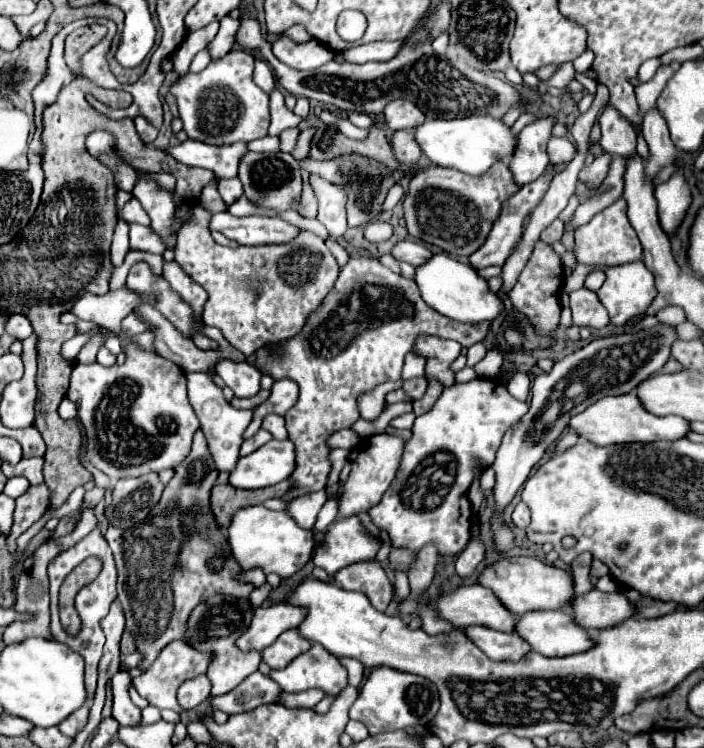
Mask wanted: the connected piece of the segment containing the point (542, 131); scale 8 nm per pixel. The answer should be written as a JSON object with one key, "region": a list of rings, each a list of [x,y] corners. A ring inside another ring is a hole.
{"region":[[[547,117],[547,119],[539,119],[527,125],[519,133],[519,151],[509,159],[513,181],[519,187],[535,181],[549,165],[545,147],[551,137],[553,125],[555,125],[555,117]]]}

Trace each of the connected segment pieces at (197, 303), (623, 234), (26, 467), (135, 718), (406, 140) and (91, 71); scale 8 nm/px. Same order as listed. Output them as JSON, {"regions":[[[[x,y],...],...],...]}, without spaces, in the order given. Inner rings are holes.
{"regions":[[[[165,261],[163,263],[163,277],[171,283],[173,291],[177,291],[181,295],[183,301],[191,303],[191,307],[195,309],[197,319],[201,319],[201,311],[203,311],[203,303],[207,301],[207,293],[203,291],[203,287],[199,283],[195,283],[175,261]]],[[[617,199],[615,203],[611,203],[609,207],[599,211],[587,225],[583,225],[583,227],[579,227],[579,231],[575,231],[573,255],[575,255],[577,263],[601,265],[601,267],[611,267],[611,265],[621,265],[621,263],[641,259],[643,249],[641,249],[641,243],[639,243],[635,229],[631,227],[631,223],[627,219],[625,199]]],[[[31,457],[31,459],[21,459],[17,465],[11,465],[7,461],[3,461],[3,475],[5,477],[15,477],[15,475],[23,475],[29,479],[29,483],[41,483],[43,481],[43,457]]],[[[123,671],[115,673],[113,685],[113,717],[121,727],[137,727],[141,721],[141,709],[131,703],[129,696],[129,681],[131,677]]],[[[397,131],[393,135],[393,155],[399,159],[399,165],[407,165],[405,173],[411,173],[417,167],[417,161],[421,157],[421,147],[415,141],[413,131]]],[[[83,19],[83,25],[87,25],[87,21],[95,21],[95,23],[101,23],[101,25],[107,25],[109,33],[107,33],[107,37],[99,45],[95,45],[91,51],[87,51],[83,55],[83,75],[87,79],[91,79],[93,83],[101,85],[101,87],[127,91],[127,85],[123,85],[123,83],[119,83],[115,79],[115,75],[111,73],[109,63],[107,63],[107,53],[111,49],[111,41],[115,37],[117,25],[113,21],[107,21],[107,19]]]]}

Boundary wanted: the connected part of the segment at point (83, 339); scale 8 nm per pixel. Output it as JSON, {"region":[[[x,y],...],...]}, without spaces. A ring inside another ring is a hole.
{"region":[[[96,327],[92,332],[89,334],[81,334],[76,335],[75,337],[67,340],[63,346],[61,353],[64,358],[66,358],[69,361],[76,361],[76,357],[82,347],[89,341],[89,339],[98,332],[99,328]]]}

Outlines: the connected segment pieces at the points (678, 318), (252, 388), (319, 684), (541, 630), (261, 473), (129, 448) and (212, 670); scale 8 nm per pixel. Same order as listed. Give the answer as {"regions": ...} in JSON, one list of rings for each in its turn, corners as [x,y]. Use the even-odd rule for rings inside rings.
{"regions":[[[[665,307],[657,313],[657,319],[667,325],[679,325],[685,321],[685,315],[683,315],[683,311],[679,311],[679,307]]],[[[221,359],[215,365],[215,371],[223,379],[223,383],[237,395],[237,397],[253,397],[261,385],[261,373],[251,367],[249,363],[235,363],[231,359]]],[[[313,643],[311,649],[297,659],[293,659],[285,669],[273,669],[269,673],[273,681],[281,685],[285,693],[297,693],[297,691],[307,691],[307,689],[321,689],[325,695],[339,695],[347,687],[347,669],[341,665],[339,657],[331,655],[323,645]]],[[[533,611],[529,615],[519,617],[519,623],[515,625],[515,633],[519,633],[533,651],[545,655],[545,657],[565,657],[589,651],[595,641],[591,639],[591,633],[583,627],[579,627],[569,611]]],[[[271,439],[255,453],[241,457],[229,483],[237,489],[261,489],[285,481],[295,471],[295,445],[291,439]]],[[[135,343],[123,347],[123,353],[123,365],[103,367],[99,363],[77,363],[67,393],[67,397],[77,403],[77,415],[85,429],[85,457],[113,481],[161,469],[175,469],[189,455],[193,433],[199,429],[199,419],[187,399],[183,369],[153,351],[143,351]]],[[[215,595],[207,603],[201,603],[195,607],[189,619],[187,635],[185,641],[191,645],[199,645],[205,651],[215,651],[215,659],[209,667],[206,675],[211,679],[211,695],[223,695],[235,689],[245,677],[257,671],[261,663],[261,653],[257,651],[239,651],[235,647],[235,639],[247,629],[247,623],[251,623],[253,607],[247,599],[235,599],[235,597],[225,597],[225,595]]]]}

